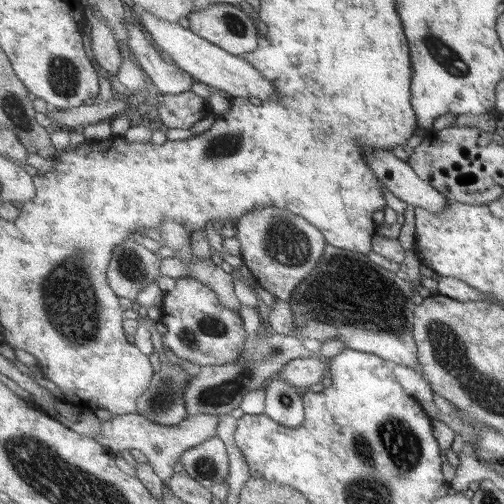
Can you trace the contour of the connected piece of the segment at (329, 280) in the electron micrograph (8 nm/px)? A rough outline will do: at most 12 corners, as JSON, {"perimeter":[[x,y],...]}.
{"perimeter":[[328,243],[296,337],[423,373],[416,284]]}

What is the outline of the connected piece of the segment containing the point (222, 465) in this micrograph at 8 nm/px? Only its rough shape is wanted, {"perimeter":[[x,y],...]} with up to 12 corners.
{"perimeter":[[211,438],[181,456],[184,471],[208,489],[227,486],[224,441]]}

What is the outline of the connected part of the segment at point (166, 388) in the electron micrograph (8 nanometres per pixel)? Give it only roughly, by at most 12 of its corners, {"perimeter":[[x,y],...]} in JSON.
{"perimeter":[[187,361],[161,364],[138,414],[160,426],[188,418]]}

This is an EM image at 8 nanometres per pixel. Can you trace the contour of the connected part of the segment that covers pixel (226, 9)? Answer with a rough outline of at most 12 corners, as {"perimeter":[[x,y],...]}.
{"perimeter":[[231,4],[187,15],[190,29],[231,54],[259,48],[253,15]]}

